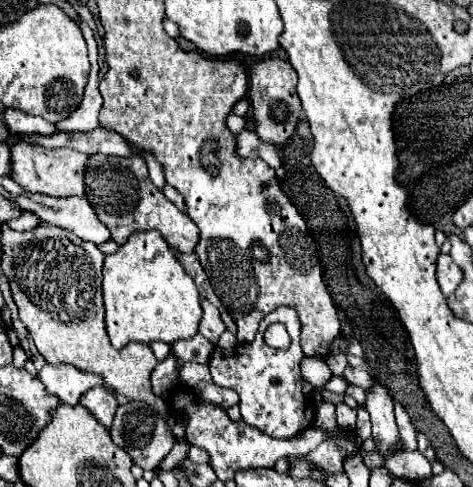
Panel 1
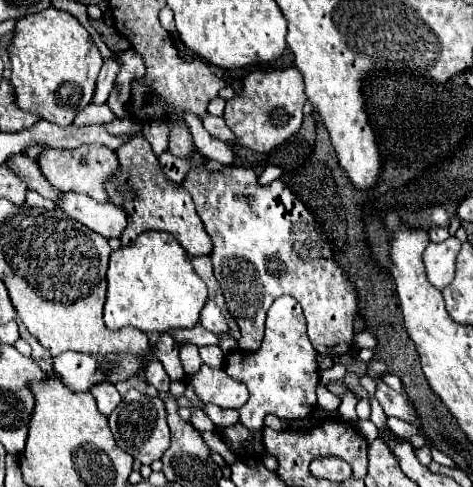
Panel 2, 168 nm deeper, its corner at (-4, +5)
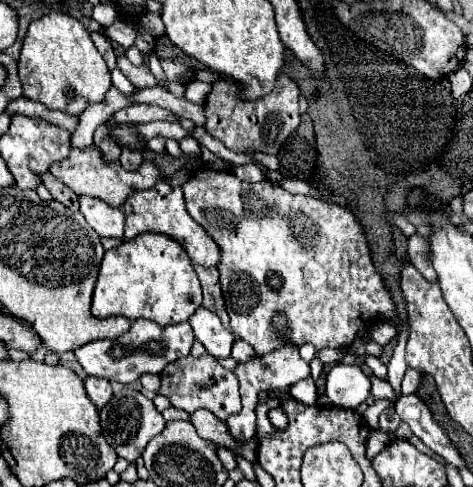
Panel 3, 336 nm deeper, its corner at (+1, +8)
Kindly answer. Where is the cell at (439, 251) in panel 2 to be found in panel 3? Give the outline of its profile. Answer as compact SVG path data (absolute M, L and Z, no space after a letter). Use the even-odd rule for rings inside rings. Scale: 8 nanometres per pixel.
M410 236L408 238L408 260L420 270L420 274L430 280L436 282L436 272L432 268L432 262L428 260L428 240L422 236Z

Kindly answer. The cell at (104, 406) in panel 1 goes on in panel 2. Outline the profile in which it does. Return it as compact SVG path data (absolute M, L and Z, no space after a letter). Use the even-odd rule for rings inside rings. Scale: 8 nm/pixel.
M99 383L99 385L91 387L91 395L95 397L97 407L103 415L109 415L121 401L121 395L113 383Z

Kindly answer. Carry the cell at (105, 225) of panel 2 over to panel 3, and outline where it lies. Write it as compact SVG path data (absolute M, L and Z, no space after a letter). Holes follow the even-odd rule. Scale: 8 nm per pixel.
M80 196L80 212L98 236L124 238L124 214L120 208L112 208L98 198Z

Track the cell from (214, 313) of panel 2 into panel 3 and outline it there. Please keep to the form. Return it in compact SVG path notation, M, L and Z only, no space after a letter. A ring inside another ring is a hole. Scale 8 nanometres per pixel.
M198 308L194 316L188 320L196 340L206 348L206 352L214 358L228 358L234 336L222 326L220 318L206 308Z

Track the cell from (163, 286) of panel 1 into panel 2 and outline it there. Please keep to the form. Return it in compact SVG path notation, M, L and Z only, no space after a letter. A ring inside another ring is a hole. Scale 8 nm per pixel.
M147 231L129 247L111 253L107 269L105 325L113 331L135 327L145 333L191 329L207 303L207 287L193 271L187 251L165 231Z

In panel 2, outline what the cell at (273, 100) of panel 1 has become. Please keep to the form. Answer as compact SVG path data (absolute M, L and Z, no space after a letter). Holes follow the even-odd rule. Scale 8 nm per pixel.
M297 67L271 69L271 71L251 71L243 81L243 93L229 99L225 105L225 123L237 135L239 143L247 149L269 153L273 147L287 141L301 127L303 119L303 75Z

